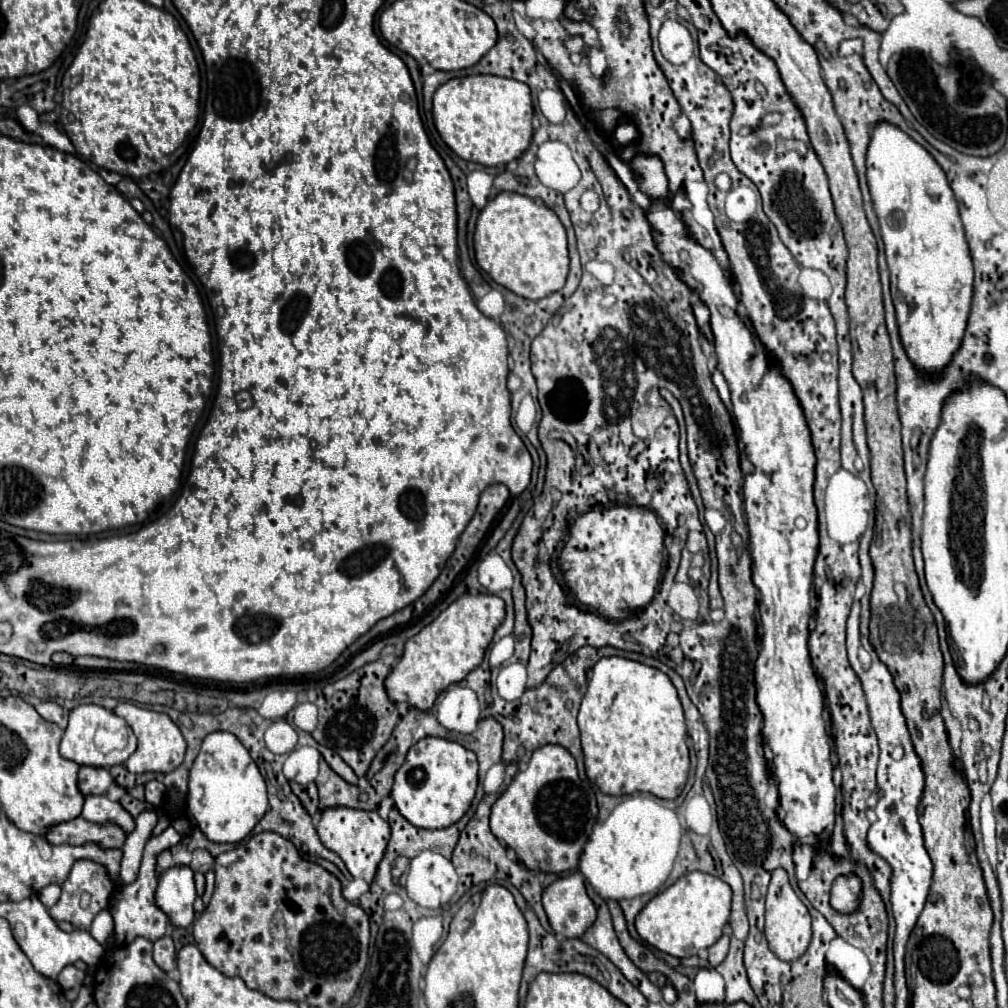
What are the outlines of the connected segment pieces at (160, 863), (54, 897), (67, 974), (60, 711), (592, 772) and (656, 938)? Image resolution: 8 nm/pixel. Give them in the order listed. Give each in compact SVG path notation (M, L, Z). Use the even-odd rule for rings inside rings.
M164 850L164 852L160 852L160 854L156 856L156 874L158 874L158 876L160 876L164 870L172 868L172 866L174 866L174 860L172 860L170 850Z
M50 884L38 892L38 898L40 898L40 902L42 902L46 908L52 908L52 906L58 902L60 895L61 887L57 884Z
M66 966L66 968L58 974L56 982L58 982L64 990L68 990L68 988L78 988L78 986L82 984L84 976L86 976L84 970L78 970L76 966Z
M50 700L40 702L40 704L36 706L36 710L38 710L38 714L40 714L44 720L54 722L54 724L58 724L60 728L64 728L66 722L68 722L68 710L62 708L62 706L56 704L56 702L50 702Z
M622 656L600 658L580 704L578 728L586 774L604 794L650 792L672 800L682 792L690 770L684 710L672 680L658 668Z
M690 872L678 878L664 892L656 894L636 916L636 930L640 938L676 958L696 956L710 948L720 936L730 916L732 888L720 878L704 872Z

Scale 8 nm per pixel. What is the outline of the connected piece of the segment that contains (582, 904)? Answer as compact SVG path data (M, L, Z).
M580 872L554 880L542 896L550 926L564 938L580 938L596 920L596 906L590 900Z

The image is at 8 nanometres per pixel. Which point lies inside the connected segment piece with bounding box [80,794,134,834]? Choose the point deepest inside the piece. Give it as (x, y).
(100, 809)

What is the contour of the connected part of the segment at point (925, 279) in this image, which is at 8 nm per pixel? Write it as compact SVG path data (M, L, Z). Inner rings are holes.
M886 120L872 128L866 178L886 248L902 344L916 368L938 372L962 342L974 282L954 192L930 152Z

